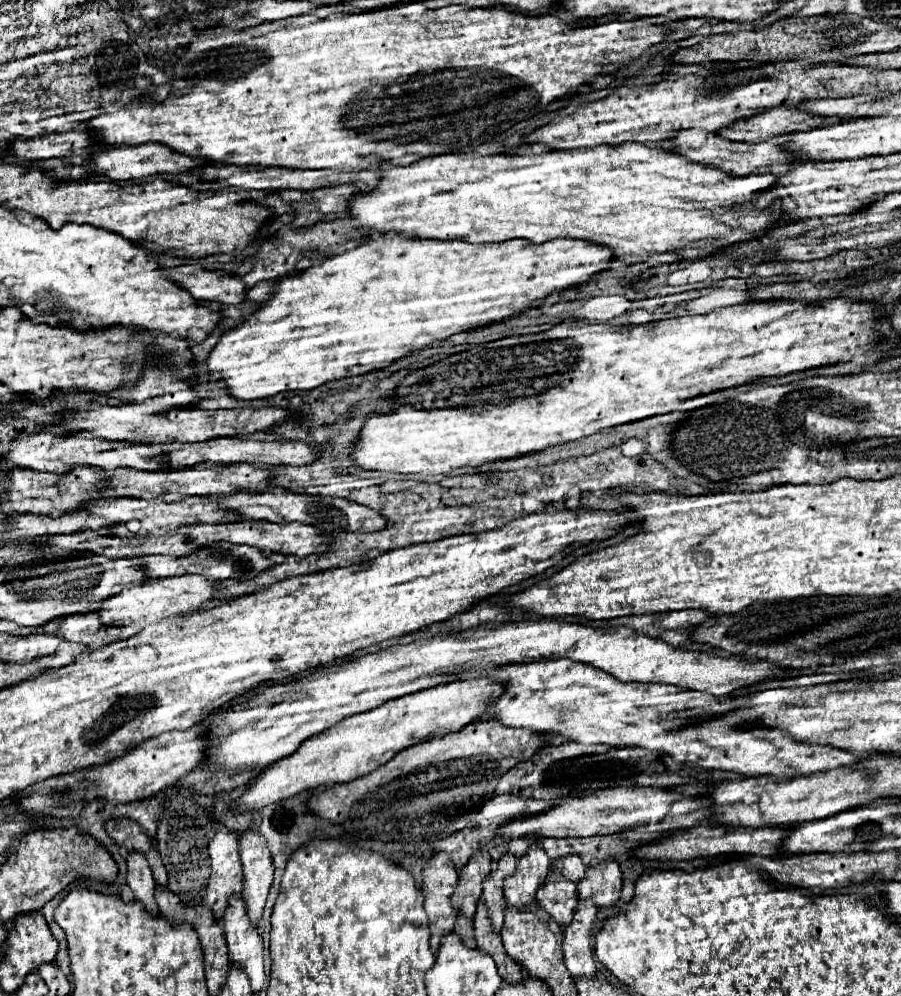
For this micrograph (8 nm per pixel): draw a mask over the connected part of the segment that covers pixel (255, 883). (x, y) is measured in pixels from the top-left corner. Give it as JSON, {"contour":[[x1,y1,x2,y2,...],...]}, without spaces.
{"contour":[[248,830,248,834,240,836,240,858,244,866,242,898,246,902,250,921,257,925,262,918,274,876,268,842,264,842,260,834,252,834,252,830]]}

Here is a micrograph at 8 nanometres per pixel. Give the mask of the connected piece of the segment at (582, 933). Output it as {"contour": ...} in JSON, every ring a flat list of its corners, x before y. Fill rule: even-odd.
{"contour":[[578,902,572,922,562,932,564,934,562,938,564,962,572,978,596,976,596,962,594,962,592,946,590,946,596,912,598,908,592,906,592,902]]}

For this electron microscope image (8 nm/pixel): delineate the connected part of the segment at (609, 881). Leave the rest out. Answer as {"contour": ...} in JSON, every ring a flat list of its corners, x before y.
{"contour":[[614,858,600,860,586,868,584,880,578,882,578,898,592,900,598,908,612,908,622,892,622,872]]}

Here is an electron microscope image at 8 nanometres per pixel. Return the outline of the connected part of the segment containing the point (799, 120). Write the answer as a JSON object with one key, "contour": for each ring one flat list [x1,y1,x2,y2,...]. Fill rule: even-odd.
{"contour":[[774,108,764,114,758,114,752,120,738,120,732,128,726,128,720,136,736,142,756,144,780,134,792,134,800,130,814,130,816,126,830,126,832,122,840,122,834,116,820,116,796,108]]}

